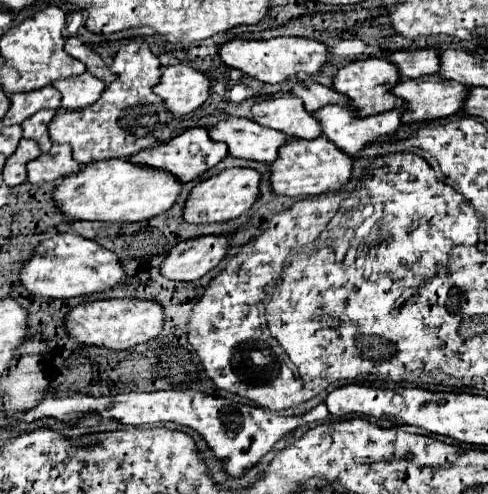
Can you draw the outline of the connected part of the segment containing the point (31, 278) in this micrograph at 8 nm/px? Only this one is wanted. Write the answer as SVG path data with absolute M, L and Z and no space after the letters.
M56 234L50 240L44 240L36 250L32 260L22 268L20 280L26 286L28 292L34 296L44 298L78 298L78 296L90 296L98 292L106 292L114 288L116 284L124 282L128 278L120 258L100 246L94 240L82 238L78 234Z

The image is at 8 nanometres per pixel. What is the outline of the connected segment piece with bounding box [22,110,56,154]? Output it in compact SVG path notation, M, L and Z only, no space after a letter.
M40 110L40 112L36 112L34 116L30 116L22 122L24 138L30 138L30 140L38 142L42 154L46 154L52 146L52 142L48 138L48 122L52 120L54 114L56 114L54 110Z

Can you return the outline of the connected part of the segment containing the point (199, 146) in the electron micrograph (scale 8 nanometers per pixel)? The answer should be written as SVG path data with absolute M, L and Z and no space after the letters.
M190 128L190 130L182 132L180 136L172 138L170 142L160 144L158 148L138 152L136 156L130 158L130 162L146 164L146 166L152 166L152 168L162 168L162 170L172 172L178 180L190 182L190 180L200 178L206 170L214 168L226 156L228 156L228 148L222 142L212 142L212 138L208 134L208 128Z

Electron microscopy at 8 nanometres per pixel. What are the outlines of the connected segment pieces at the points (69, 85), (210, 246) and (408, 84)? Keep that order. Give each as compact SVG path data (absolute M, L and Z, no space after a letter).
M88 72L74 76L74 78L56 80L52 86L62 94L60 108L64 108L68 112L92 106L100 98L102 90L106 88L104 82L100 82L98 78L94 78Z
M210 234L178 242L162 262L160 270L166 278L192 282L214 270L230 248L230 236Z
M430 74L430 76L420 76L420 78L402 78L394 88L392 92L406 100L408 102L408 108L402 116L402 122L404 124L410 124L410 122L432 122L432 120L440 120L440 118L448 118L456 112L462 110L464 106L464 98L468 98L468 90L464 84L458 84L458 82L448 82L446 78L440 78L440 74Z

